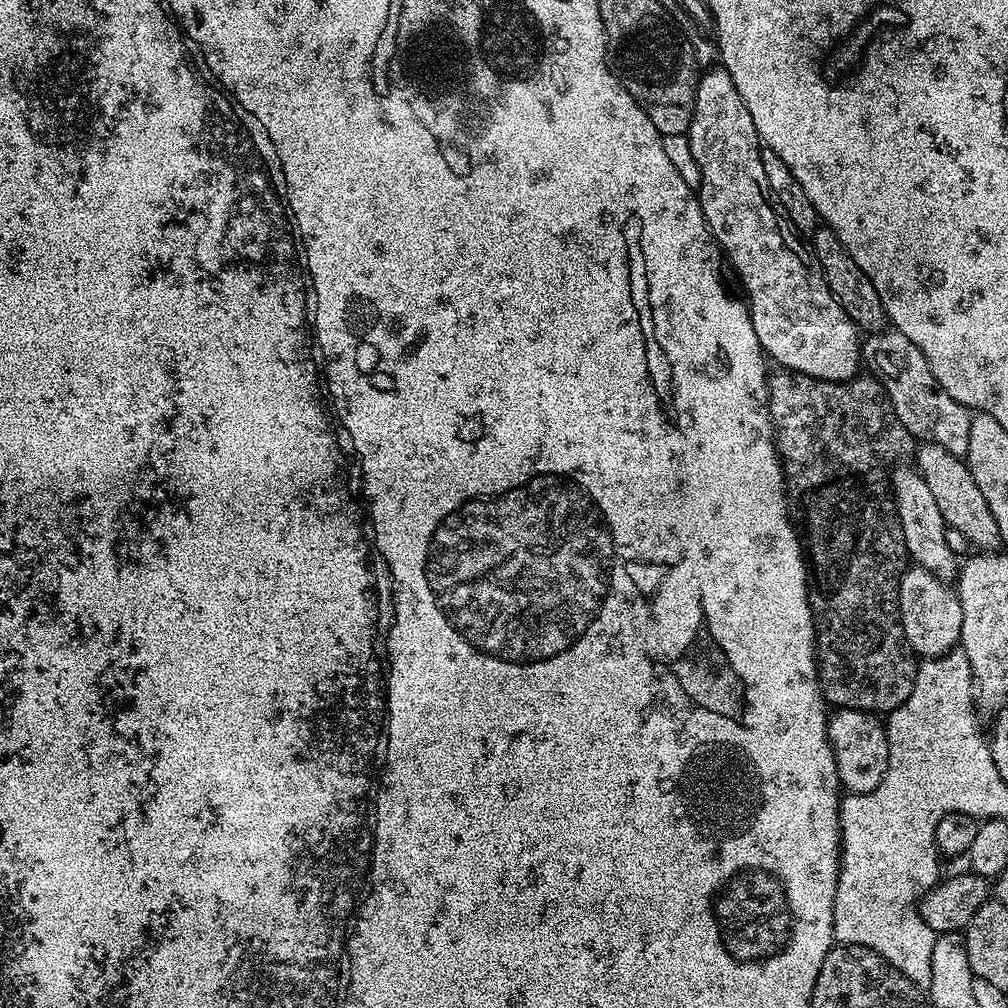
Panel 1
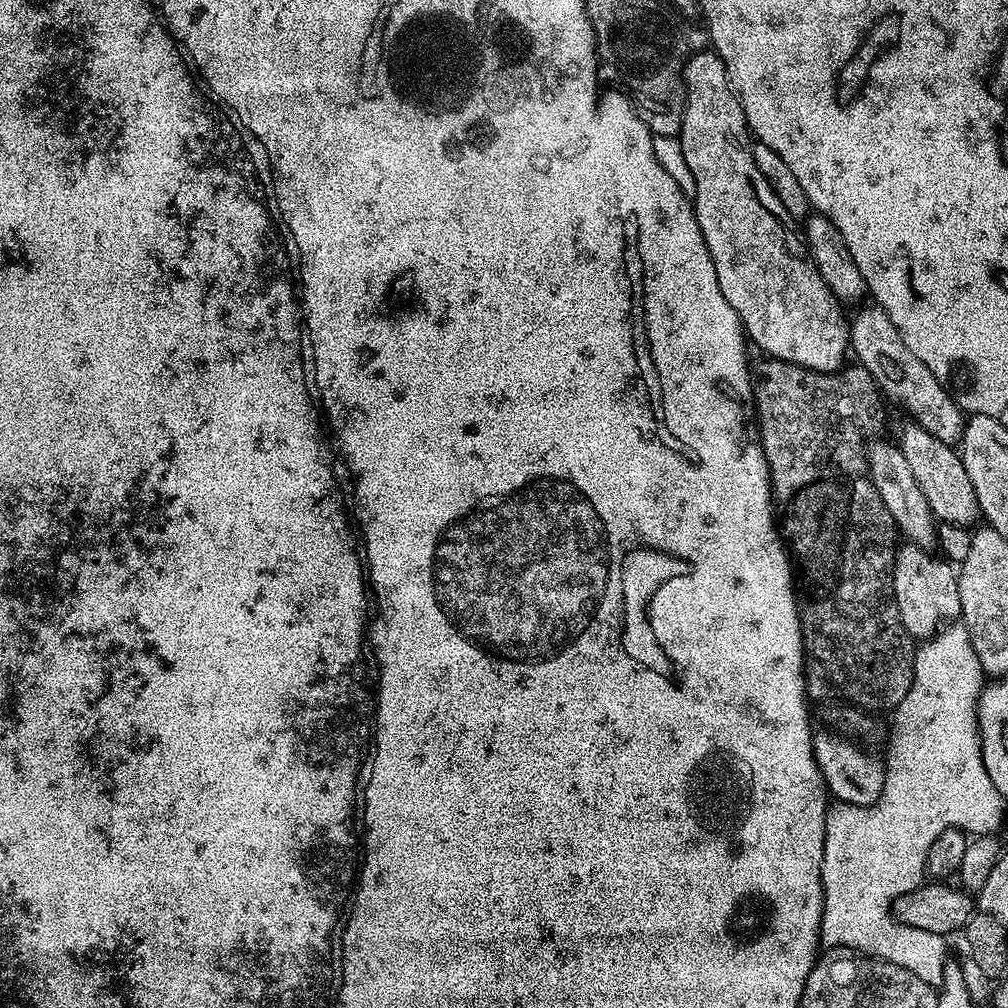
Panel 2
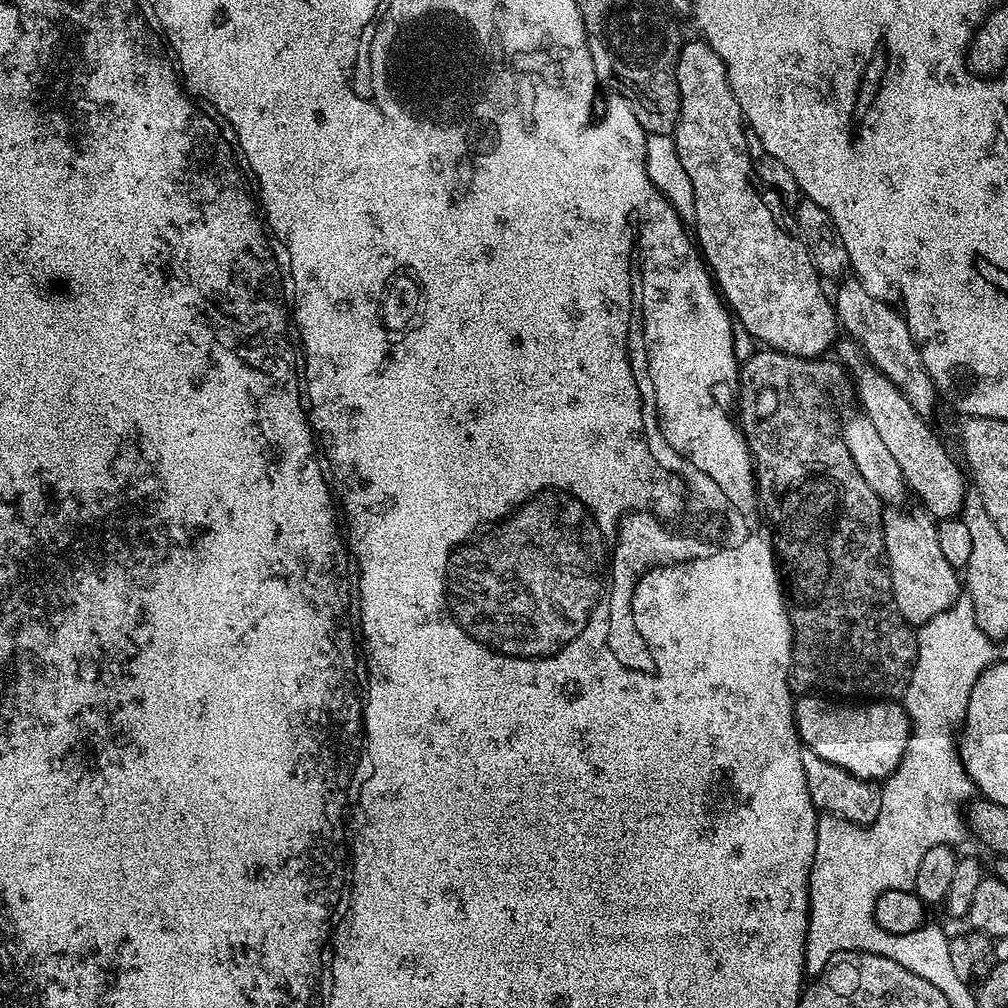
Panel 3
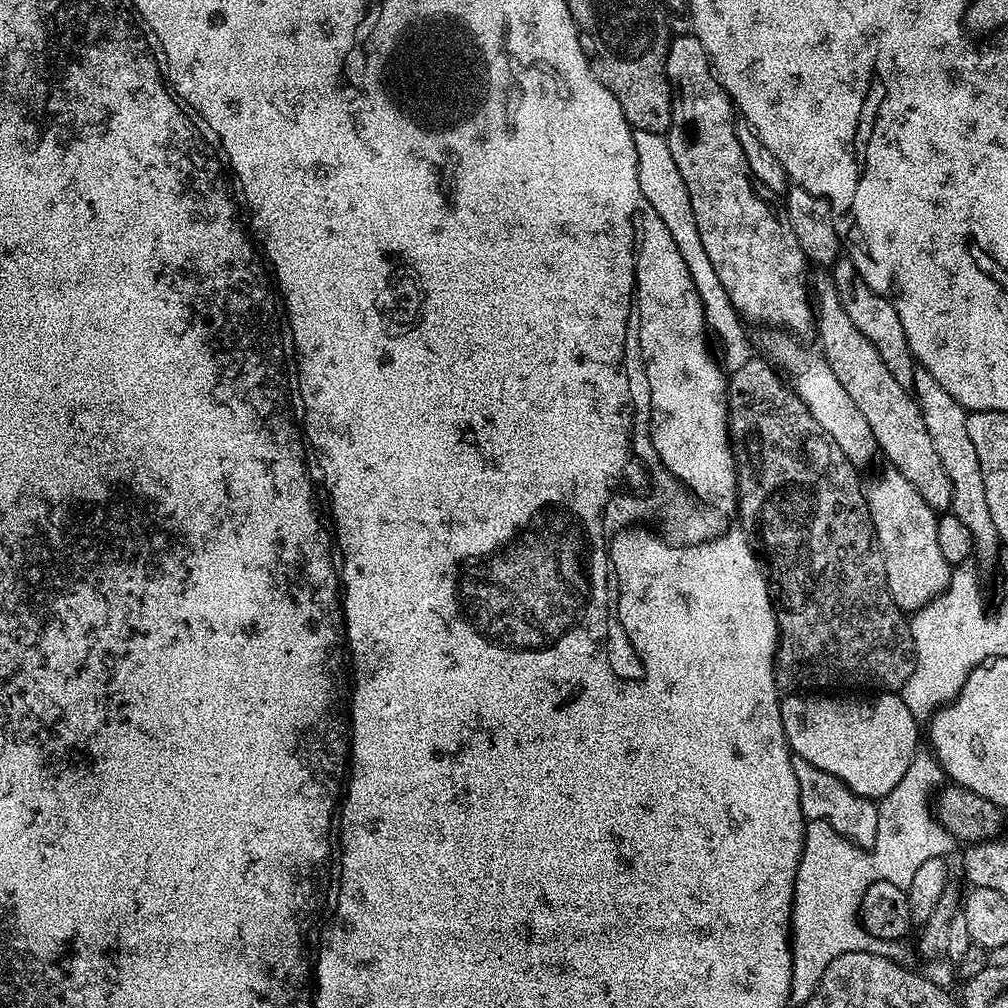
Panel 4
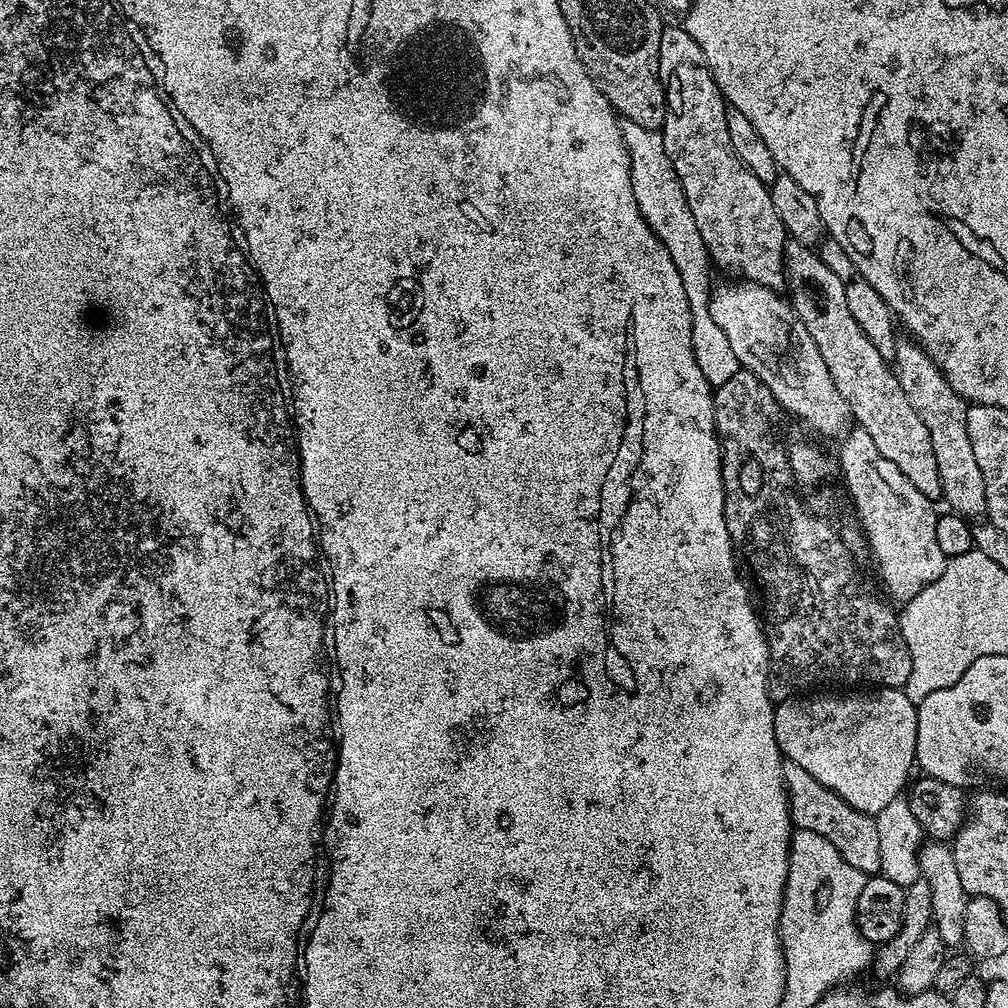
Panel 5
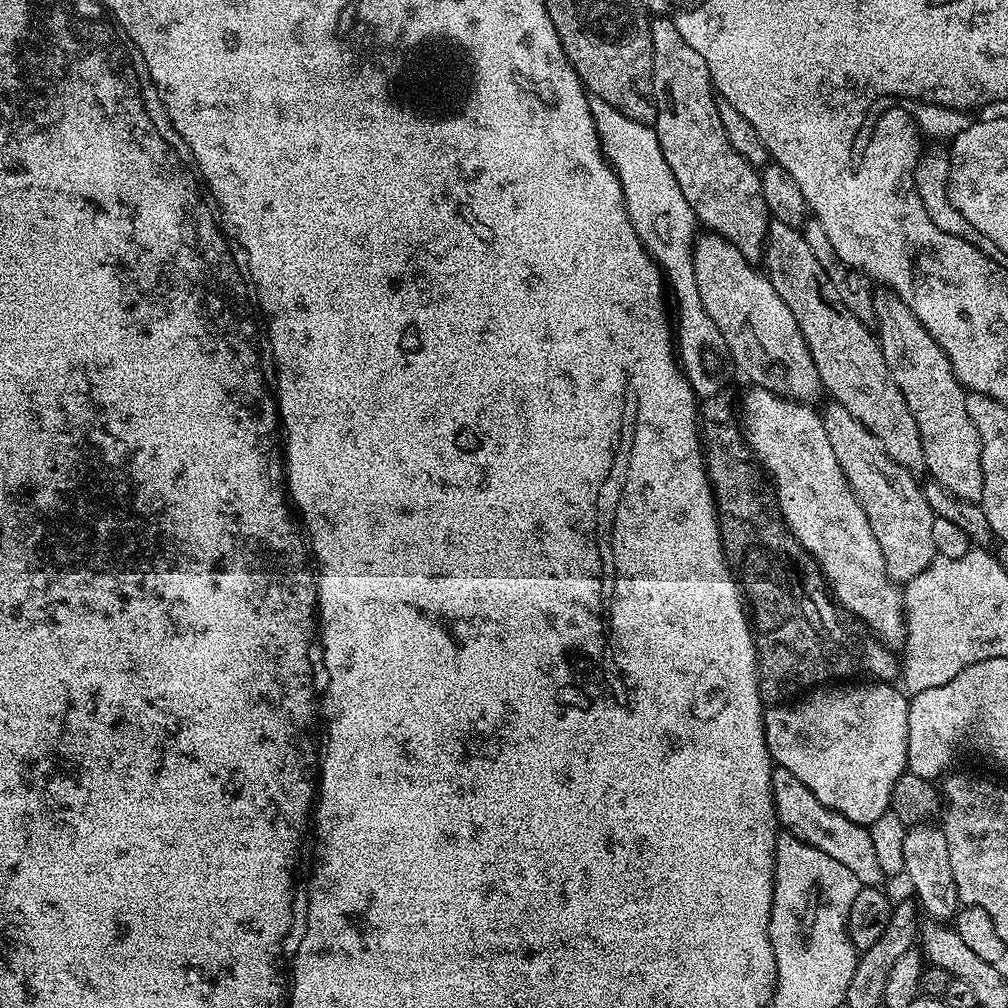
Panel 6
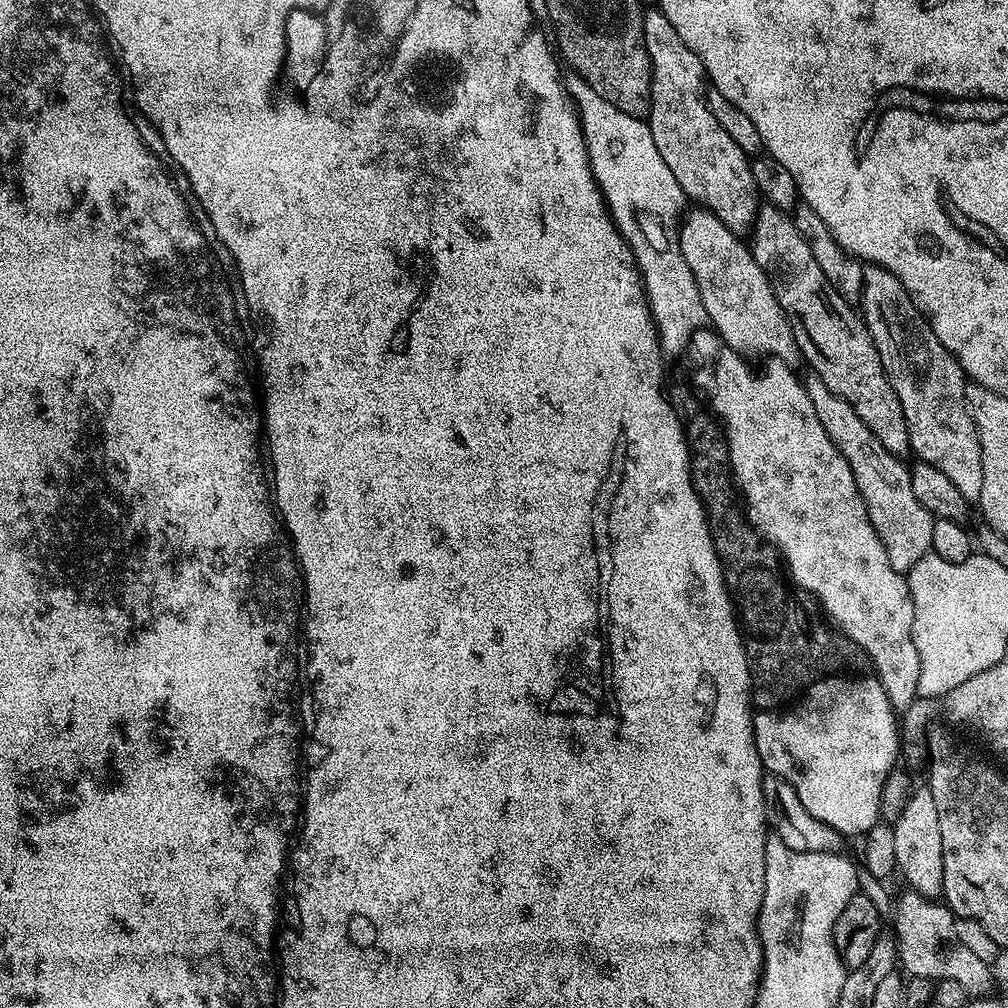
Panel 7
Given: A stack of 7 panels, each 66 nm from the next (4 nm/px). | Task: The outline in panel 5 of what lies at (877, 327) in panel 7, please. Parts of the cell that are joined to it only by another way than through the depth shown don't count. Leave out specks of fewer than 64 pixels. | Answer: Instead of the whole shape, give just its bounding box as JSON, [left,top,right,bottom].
[894,338,988,518]

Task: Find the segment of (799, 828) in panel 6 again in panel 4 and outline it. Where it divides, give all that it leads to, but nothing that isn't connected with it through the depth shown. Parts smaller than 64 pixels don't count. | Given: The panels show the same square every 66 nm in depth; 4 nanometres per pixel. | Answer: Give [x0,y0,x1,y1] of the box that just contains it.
[793,758,880,850]

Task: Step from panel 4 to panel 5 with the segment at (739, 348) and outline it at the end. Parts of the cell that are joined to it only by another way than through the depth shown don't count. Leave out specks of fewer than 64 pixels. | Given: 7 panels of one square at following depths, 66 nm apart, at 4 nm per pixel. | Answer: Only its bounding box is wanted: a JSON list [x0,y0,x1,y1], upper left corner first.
[622,120,742,389]

